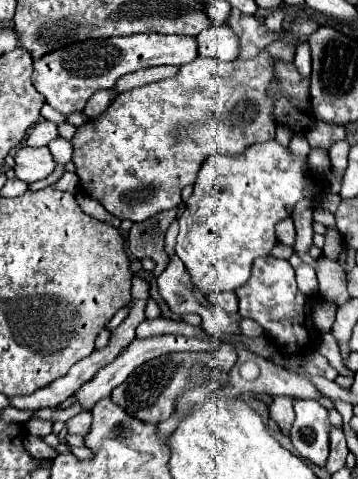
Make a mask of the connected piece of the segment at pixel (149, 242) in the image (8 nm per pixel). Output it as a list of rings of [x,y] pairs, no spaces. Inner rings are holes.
[[[170,209],[166,213],[158,213],[150,217],[150,221],[134,223],[128,233],[128,245],[133,256],[145,256],[156,261],[154,275],[164,271],[168,263],[168,255],[164,251],[164,235],[170,225],[170,221],[176,217],[176,209]]]

